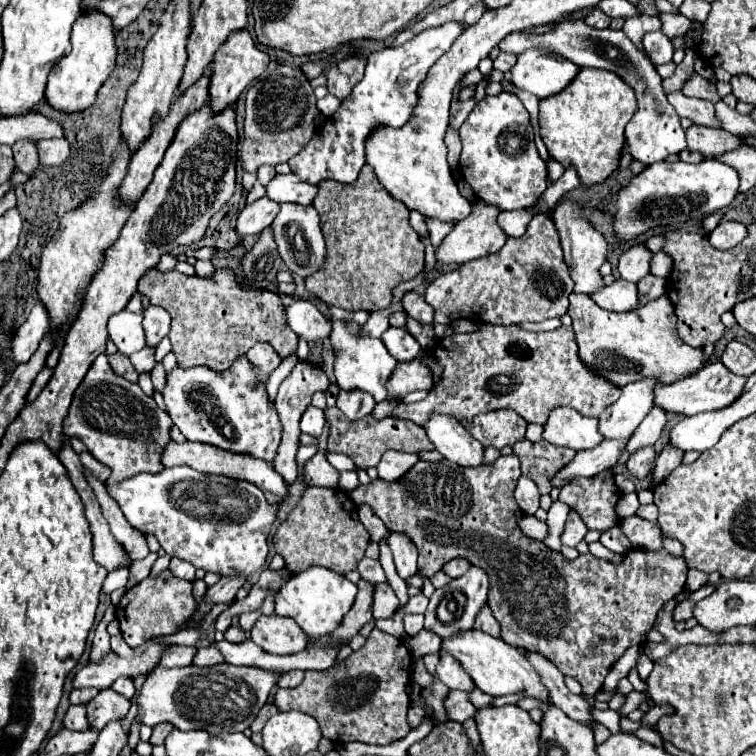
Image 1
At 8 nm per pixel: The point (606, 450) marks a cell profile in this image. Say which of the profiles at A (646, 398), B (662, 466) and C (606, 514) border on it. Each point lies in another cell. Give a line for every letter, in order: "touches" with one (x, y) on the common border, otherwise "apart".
A: touches (616, 439)
B: apart
C: touches (585, 477)

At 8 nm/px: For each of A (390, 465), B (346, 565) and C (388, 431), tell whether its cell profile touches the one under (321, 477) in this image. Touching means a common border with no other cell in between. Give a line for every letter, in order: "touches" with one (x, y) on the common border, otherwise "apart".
A: apart
B: touches (322, 486)
C: touches (328, 433)

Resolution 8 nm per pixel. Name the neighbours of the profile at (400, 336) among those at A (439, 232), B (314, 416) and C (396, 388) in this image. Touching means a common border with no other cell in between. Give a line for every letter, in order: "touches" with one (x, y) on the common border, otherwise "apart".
A: apart
B: apart
C: touches (409, 360)

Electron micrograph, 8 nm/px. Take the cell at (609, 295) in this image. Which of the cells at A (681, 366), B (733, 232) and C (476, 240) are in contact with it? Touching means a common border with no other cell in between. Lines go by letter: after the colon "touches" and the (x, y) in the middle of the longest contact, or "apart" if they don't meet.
A: touches (612, 310)
B: apart
C: apart

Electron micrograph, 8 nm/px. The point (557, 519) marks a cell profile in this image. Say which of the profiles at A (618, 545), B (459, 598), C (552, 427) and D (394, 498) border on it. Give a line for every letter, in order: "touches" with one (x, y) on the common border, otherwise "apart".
A: apart
B: apart
C: apart
D: touches (549, 546)

